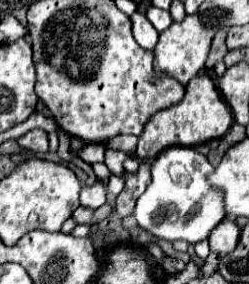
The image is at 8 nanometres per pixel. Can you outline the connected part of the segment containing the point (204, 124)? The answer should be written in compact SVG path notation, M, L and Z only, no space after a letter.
M207 75L193 77L185 89L187 89L185 97L177 105L157 111L145 123L145 129L143 129L143 133L139 137L139 145L137 145L139 159L155 159L163 149L169 149L169 147L195 147L195 145L207 143L211 139L219 139L233 125L233 113L229 111L227 103L219 95L215 83Z

